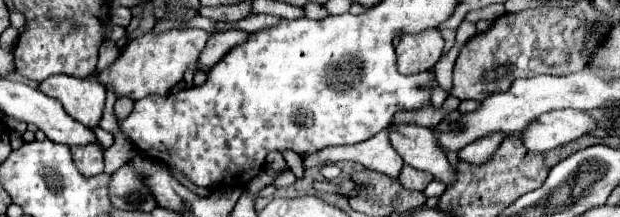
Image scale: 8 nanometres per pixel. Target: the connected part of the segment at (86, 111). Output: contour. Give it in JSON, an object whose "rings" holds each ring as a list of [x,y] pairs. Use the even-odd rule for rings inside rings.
{"rings":[[[48,76],[40,82],[40,90],[46,96],[52,96],[62,102],[64,110],[82,122],[88,128],[96,128],[106,102],[106,90],[102,84],[92,78],[74,78],[74,76]]]}

